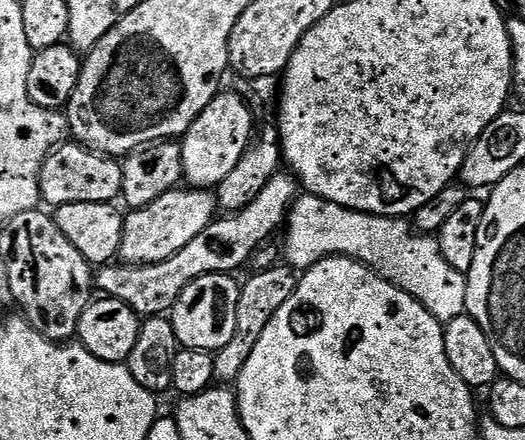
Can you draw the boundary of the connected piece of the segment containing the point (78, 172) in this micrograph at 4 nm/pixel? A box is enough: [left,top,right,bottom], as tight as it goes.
[41,142,123,209]

